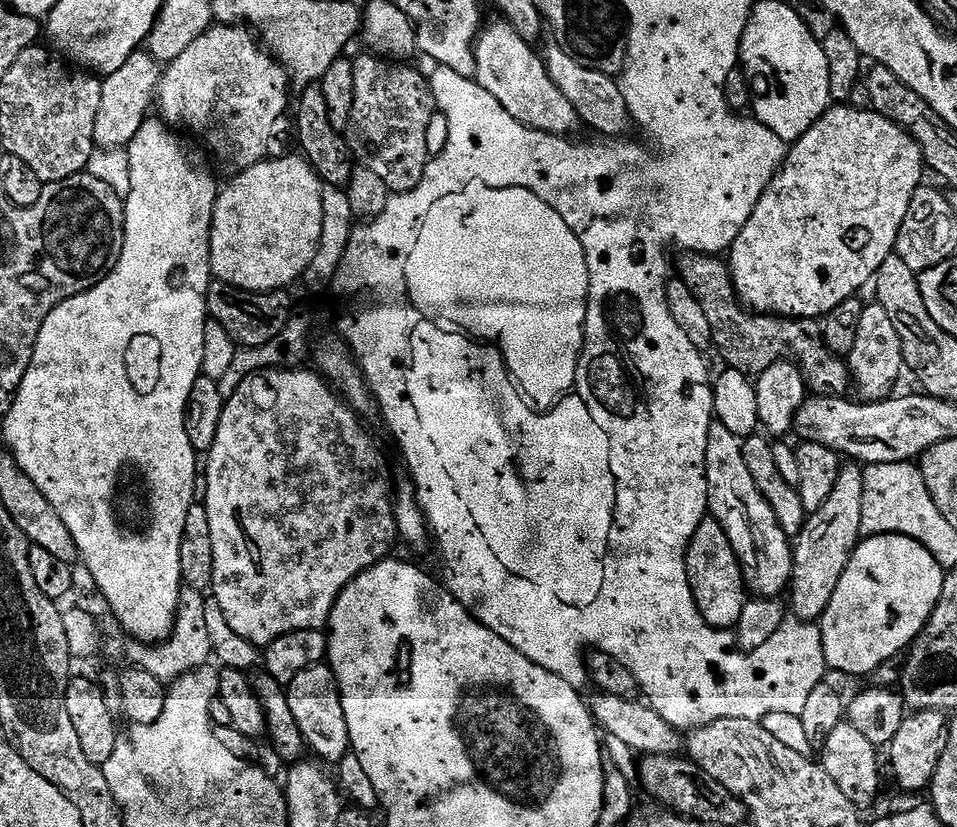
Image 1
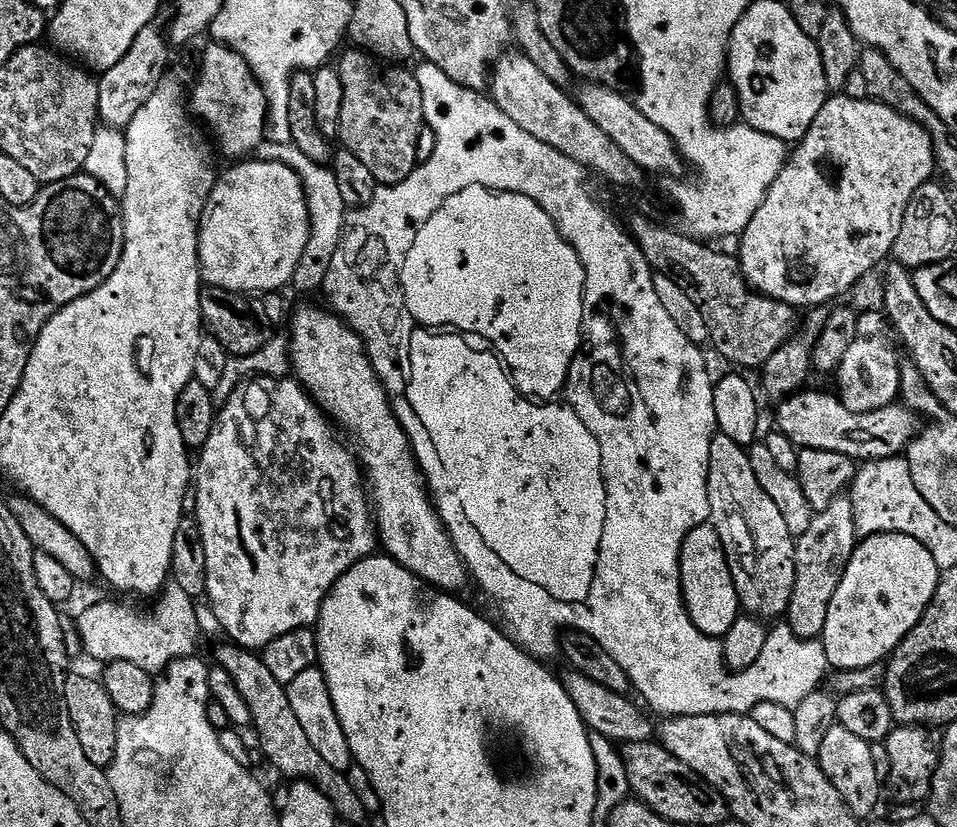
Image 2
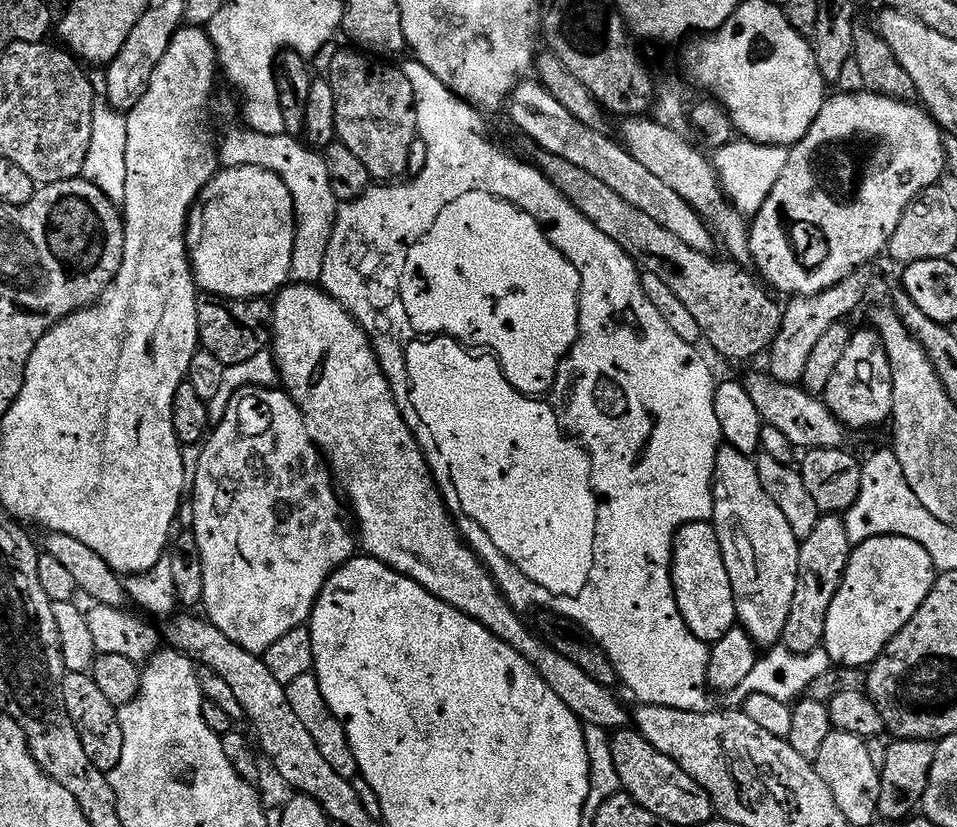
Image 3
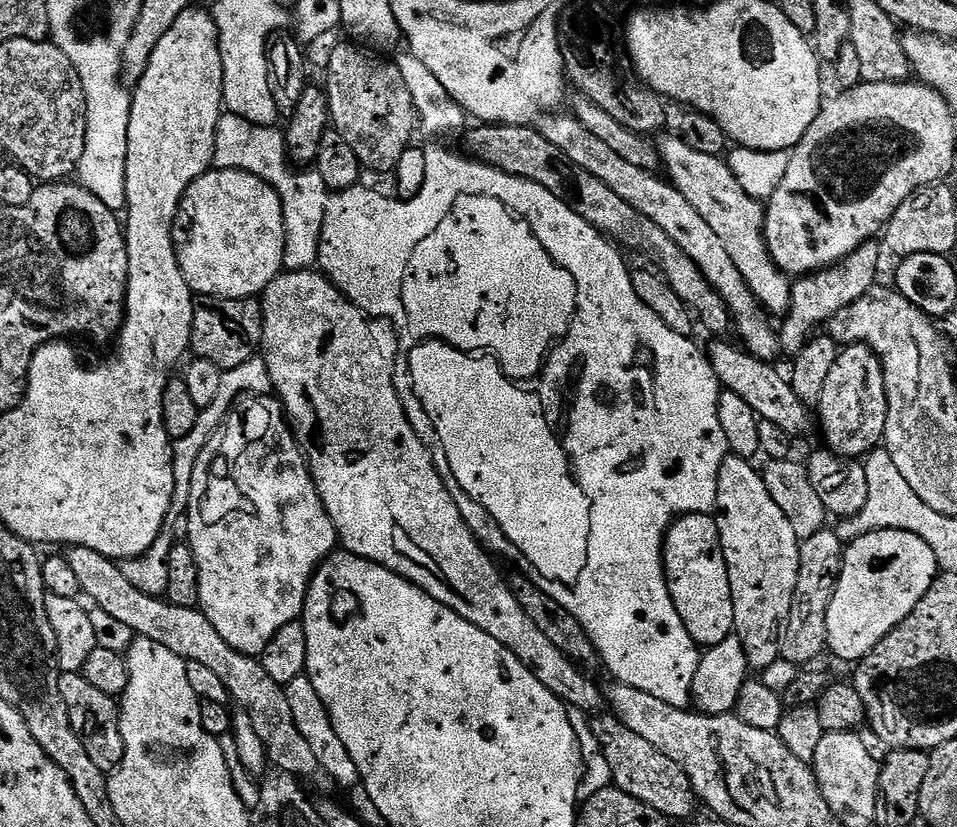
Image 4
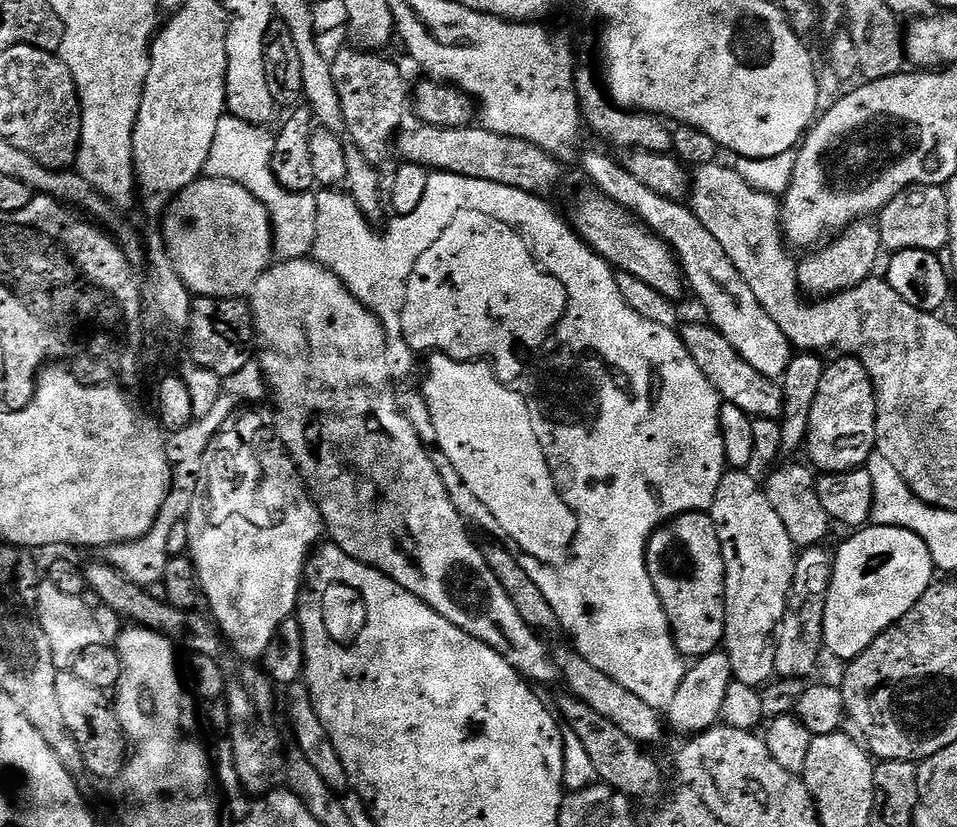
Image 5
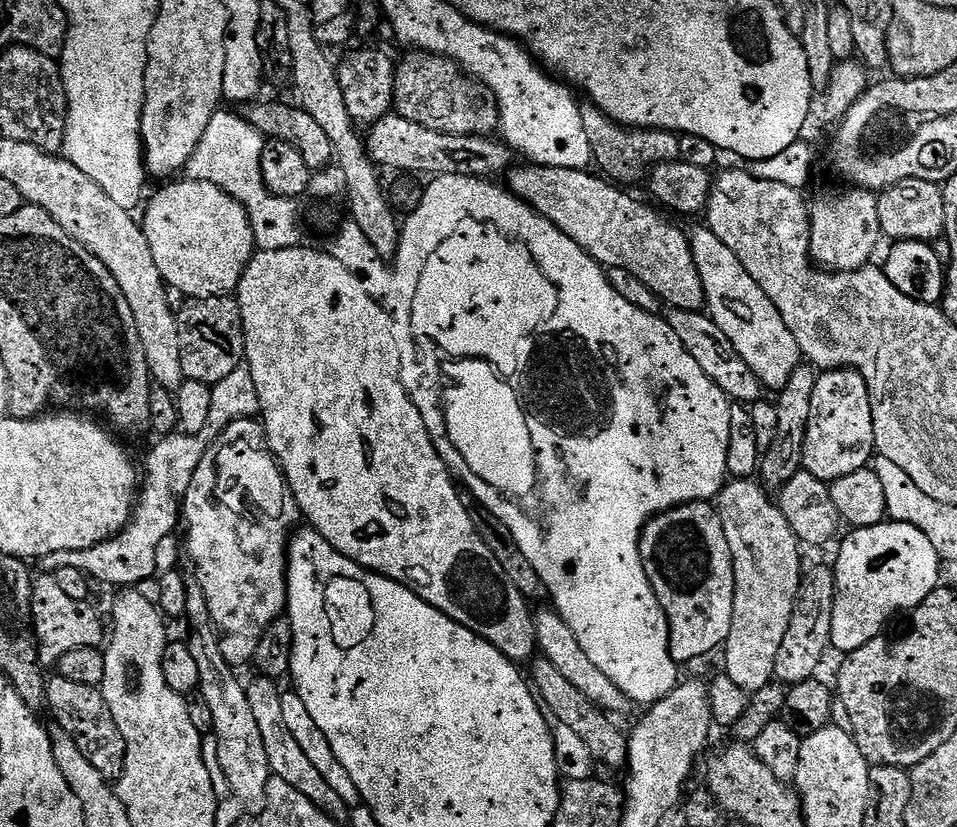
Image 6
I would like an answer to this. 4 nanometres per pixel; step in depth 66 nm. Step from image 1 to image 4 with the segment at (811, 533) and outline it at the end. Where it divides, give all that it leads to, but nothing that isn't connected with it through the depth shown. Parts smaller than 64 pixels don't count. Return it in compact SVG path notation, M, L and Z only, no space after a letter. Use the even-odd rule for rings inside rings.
M832 530L814 534L801 543L798 586L794 590L794 602L782 633L782 656L792 664L808 666L813 663L811 660L815 656L825 655L828 643L826 610L830 606L830 598L836 591L836 583L842 579L845 547Z

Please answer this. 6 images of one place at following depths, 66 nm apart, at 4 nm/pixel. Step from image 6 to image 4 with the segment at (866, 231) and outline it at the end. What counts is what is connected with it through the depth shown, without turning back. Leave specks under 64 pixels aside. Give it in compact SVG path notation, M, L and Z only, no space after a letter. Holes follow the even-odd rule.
M879 243L863 244L845 260L797 279L793 283L788 315L783 317L781 324L784 325L779 325L778 328L780 351L785 357L788 355L788 358L795 358L817 331L815 328L819 324L820 327L827 325L828 321L834 318L834 314L838 314L838 310L850 307L877 287L876 275L880 272L880 252L882 253L882 248Z

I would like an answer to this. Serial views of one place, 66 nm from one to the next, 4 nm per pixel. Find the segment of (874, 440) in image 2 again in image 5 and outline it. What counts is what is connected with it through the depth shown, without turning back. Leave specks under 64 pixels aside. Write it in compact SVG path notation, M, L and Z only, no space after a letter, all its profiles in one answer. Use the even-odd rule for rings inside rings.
M685 323L679 329L678 335L684 341L686 350L694 358L694 362L698 362L698 370L706 374L710 386L714 386L721 401L738 406L738 410L757 420L770 418L779 421L783 410L781 385L775 380L766 378L766 374L754 370L754 366L750 366L750 362L746 362L746 358L742 358L742 354L738 354L738 350L734 350L730 342L726 342L726 338L717 328L712 327L711 323L703 323L688 325Z

